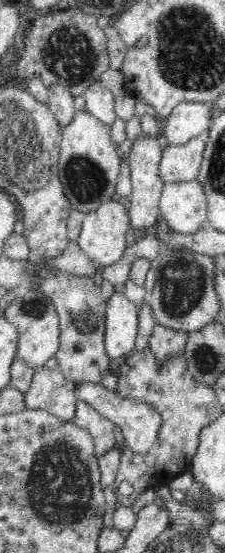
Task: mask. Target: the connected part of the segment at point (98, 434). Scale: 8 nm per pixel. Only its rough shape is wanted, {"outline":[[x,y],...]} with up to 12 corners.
{"outline":[[76,401],[72,420],[92,435],[96,456],[115,447],[115,424]]}

